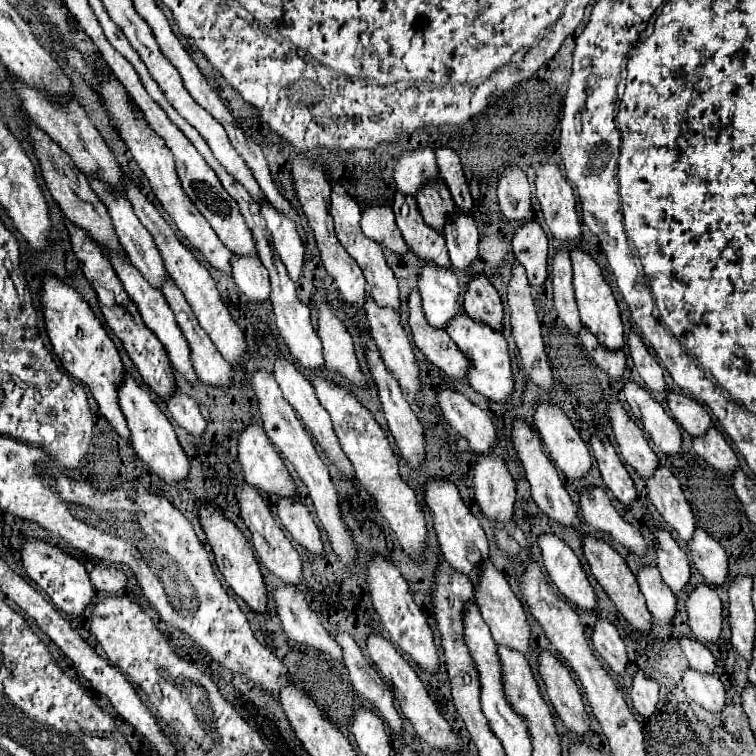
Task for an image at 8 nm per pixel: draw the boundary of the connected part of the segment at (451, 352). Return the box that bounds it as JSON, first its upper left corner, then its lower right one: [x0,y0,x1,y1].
[407,291,467,379]

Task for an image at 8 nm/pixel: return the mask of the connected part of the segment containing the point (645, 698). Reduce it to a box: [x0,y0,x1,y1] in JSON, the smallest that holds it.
[631,671,659,717]

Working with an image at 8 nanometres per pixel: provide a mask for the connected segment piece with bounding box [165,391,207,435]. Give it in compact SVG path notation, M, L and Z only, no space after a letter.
M175 391L173 395L169 395L169 399L165 399L167 403L167 409L171 413L171 417L181 425L185 427L191 435L201 435L205 431L205 419L197 407L197 403L181 393L181 391Z

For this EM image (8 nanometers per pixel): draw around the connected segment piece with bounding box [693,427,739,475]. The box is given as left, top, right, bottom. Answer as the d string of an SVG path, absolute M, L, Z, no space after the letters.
M709 427L703 435L693 437L693 449L699 457L703 457L709 465L723 471L725 475L731 475L739 465L735 451L715 427Z

